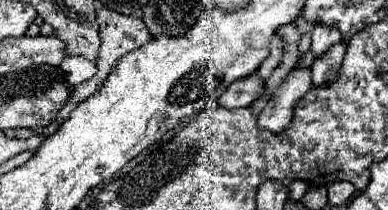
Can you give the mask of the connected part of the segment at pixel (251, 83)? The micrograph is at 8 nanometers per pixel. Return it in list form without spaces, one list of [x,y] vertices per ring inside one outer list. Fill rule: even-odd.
[[[246,76],[228,86],[228,90],[218,98],[218,104],[226,110],[236,110],[242,106],[250,106],[264,90],[264,80],[258,76]]]

